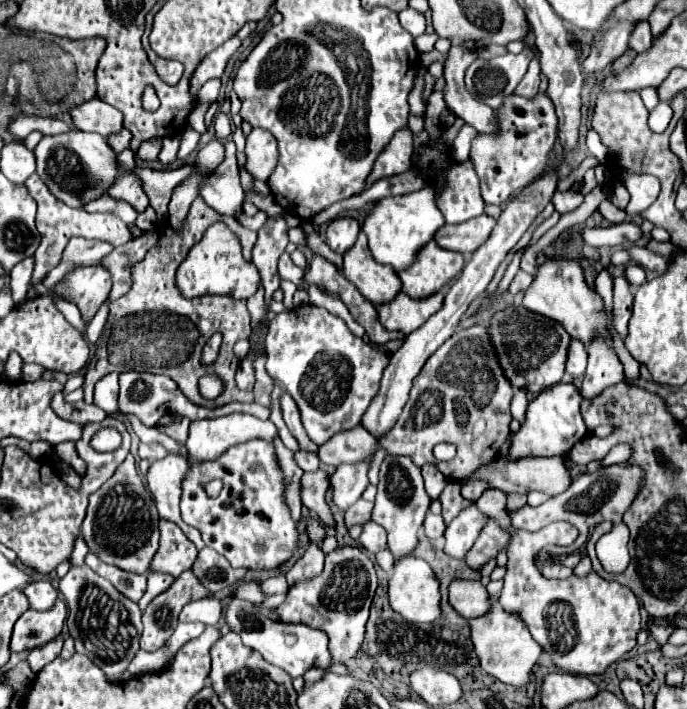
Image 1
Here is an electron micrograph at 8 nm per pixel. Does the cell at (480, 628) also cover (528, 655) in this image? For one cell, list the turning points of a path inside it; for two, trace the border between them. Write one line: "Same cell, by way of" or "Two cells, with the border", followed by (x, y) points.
Same cell, by way of (507, 635)

